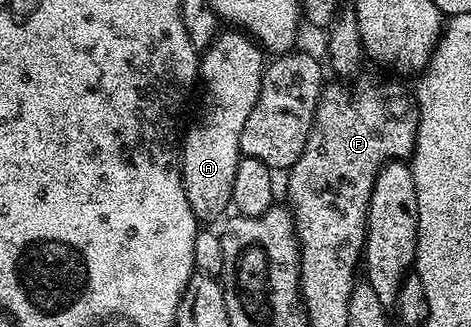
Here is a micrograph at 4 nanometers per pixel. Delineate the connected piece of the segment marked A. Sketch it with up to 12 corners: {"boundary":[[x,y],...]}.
{"boundary":[[240,30],[200,57],[210,104],[179,148],[201,222],[232,205],[266,53]]}

